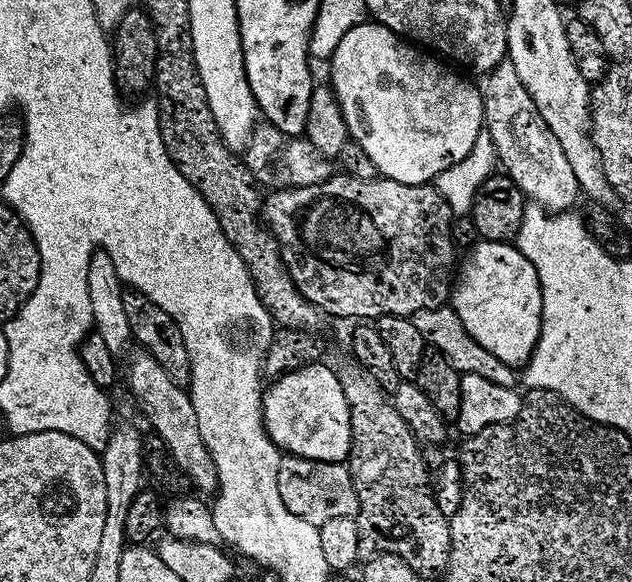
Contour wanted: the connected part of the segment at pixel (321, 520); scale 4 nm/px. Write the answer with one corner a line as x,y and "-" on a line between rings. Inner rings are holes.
290,455
282,458
277,475
277,487
281,491
281,499
290,513
297,514
301,519
313,526
321,527
333,518
354,517
359,512
360,504
357,502
356,488
353,487
351,472
343,463
319,463
312,467
313,462
304,457

